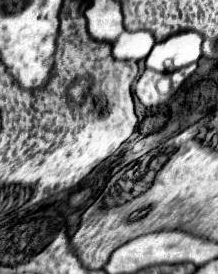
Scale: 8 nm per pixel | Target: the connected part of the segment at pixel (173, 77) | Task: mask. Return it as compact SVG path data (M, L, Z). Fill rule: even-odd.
M190 64L186 68L180 68L180 70L168 72L168 74L146 68L142 72L142 76L138 78L134 92L142 106L146 106L146 108L162 106L176 94L176 90L184 84L184 80L194 74L194 70L196 70L196 64Z

